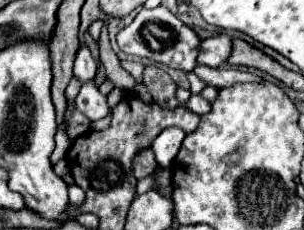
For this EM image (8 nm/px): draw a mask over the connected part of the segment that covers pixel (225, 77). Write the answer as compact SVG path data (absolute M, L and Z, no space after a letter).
M196 67L194 73L206 81L208 85L212 87L218 87L218 89L224 89L224 87L230 87L234 83L260 83L262 77L254 75L254 73L246 73L246 71L238 71L238 69L232 69L232 67L218 67L218 69L210 69L210 67Z

